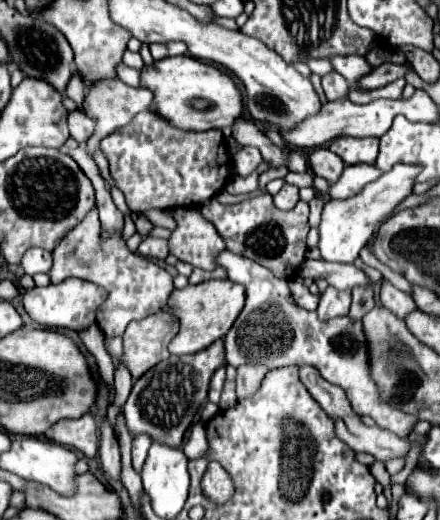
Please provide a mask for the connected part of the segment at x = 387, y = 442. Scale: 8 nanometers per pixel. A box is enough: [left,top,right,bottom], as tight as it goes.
[300,365,410,461]

